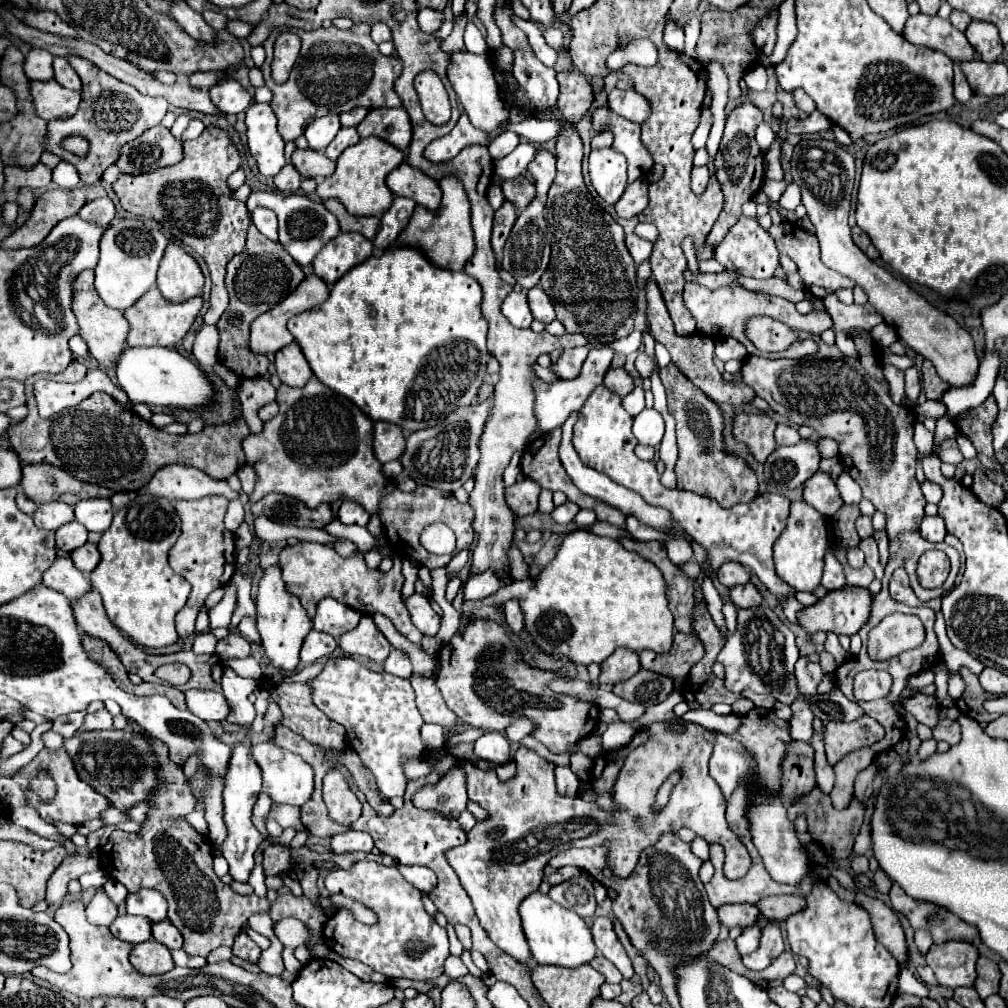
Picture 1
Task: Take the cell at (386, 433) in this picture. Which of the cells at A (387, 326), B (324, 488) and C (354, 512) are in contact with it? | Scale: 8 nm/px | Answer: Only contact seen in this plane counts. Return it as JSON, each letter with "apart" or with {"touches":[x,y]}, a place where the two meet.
{"A":{"touches":[392,423]},"B":{"touches":[372,445]},"C":"apart"}

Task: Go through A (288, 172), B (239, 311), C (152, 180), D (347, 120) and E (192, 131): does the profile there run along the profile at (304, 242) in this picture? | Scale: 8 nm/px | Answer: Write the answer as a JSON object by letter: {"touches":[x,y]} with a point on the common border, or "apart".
{"A":{"touches":[284,192]},"B":{"touches":[289,253]},"C":{"touches":[246,208]},"D":"apart","E":"apart"}

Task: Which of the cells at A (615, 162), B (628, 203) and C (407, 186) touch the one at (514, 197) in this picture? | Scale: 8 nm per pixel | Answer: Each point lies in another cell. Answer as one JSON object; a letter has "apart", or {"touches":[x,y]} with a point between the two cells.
{"A":"apart","B":"apart","C":"apart"}

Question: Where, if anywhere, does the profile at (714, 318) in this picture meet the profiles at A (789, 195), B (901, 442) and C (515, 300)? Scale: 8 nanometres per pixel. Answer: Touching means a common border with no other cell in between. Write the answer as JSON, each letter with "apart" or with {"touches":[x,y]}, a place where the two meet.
{"A":"apart","B":{"touches":[754,354]},"C":"apart"}

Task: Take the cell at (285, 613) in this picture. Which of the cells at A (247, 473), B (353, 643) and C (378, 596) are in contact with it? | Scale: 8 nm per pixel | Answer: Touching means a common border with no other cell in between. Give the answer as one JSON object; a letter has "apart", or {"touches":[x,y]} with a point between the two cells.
{"A":"apart","B":"apart","C":{"touches":[293,594]}}

